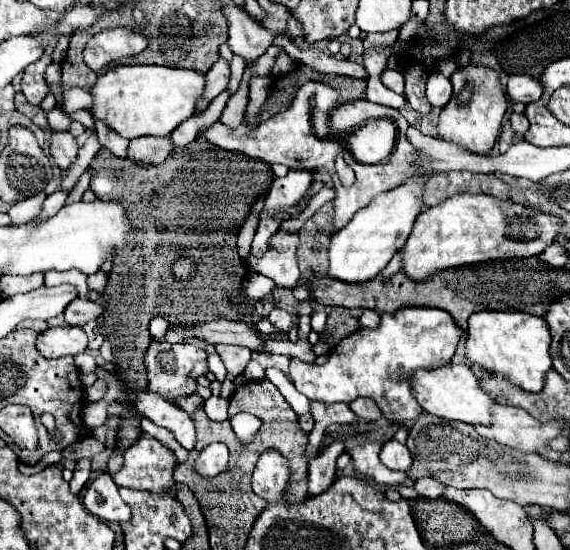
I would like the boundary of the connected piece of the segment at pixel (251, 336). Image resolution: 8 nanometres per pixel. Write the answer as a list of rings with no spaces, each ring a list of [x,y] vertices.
[[[229,319],[203,323],[203,325],[191,327],[187,333],[167,331],[165,341],[167,343],[181,343],[181,341],[191,341],[193,337],[201,339],[201,341],[207,341],[207,343],[239,345],[239,347],[247,347],[251,351],[265,351],[265,341],[267,341],[265,335],[253,331],[243,321],[229,321]]]

